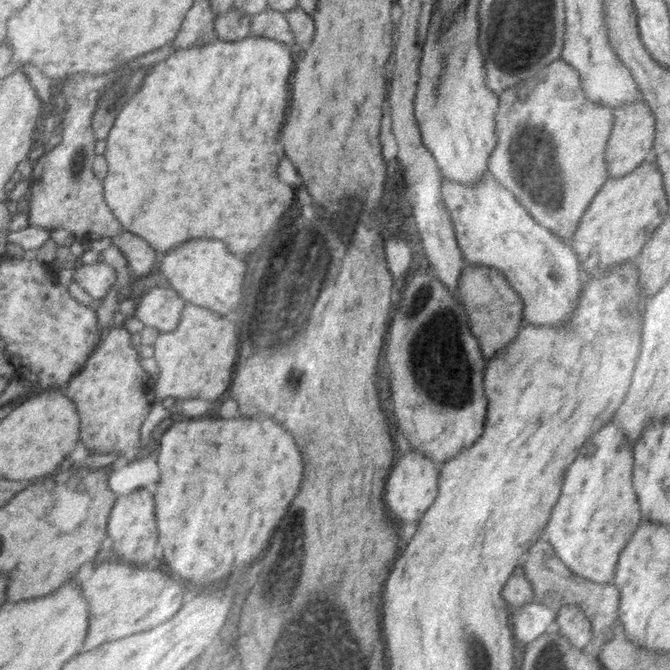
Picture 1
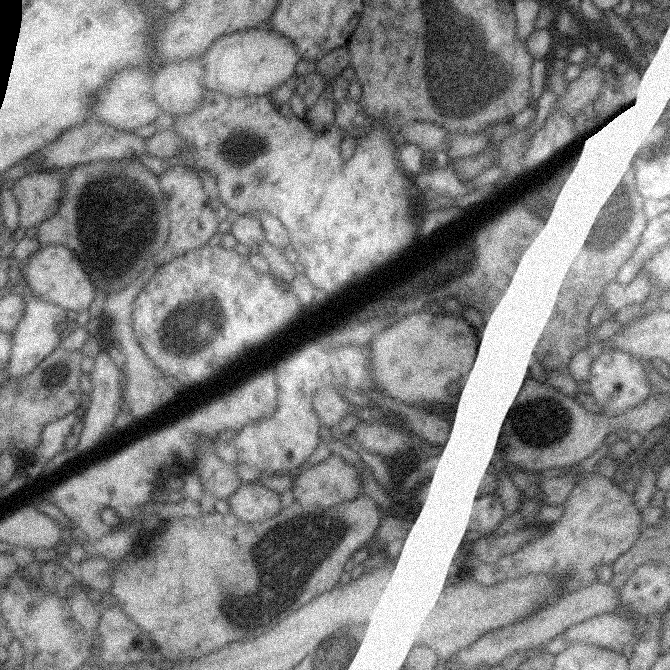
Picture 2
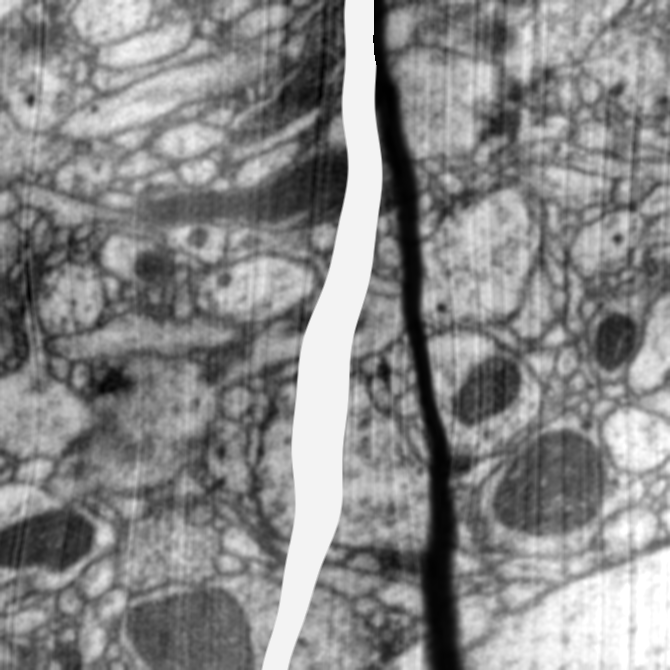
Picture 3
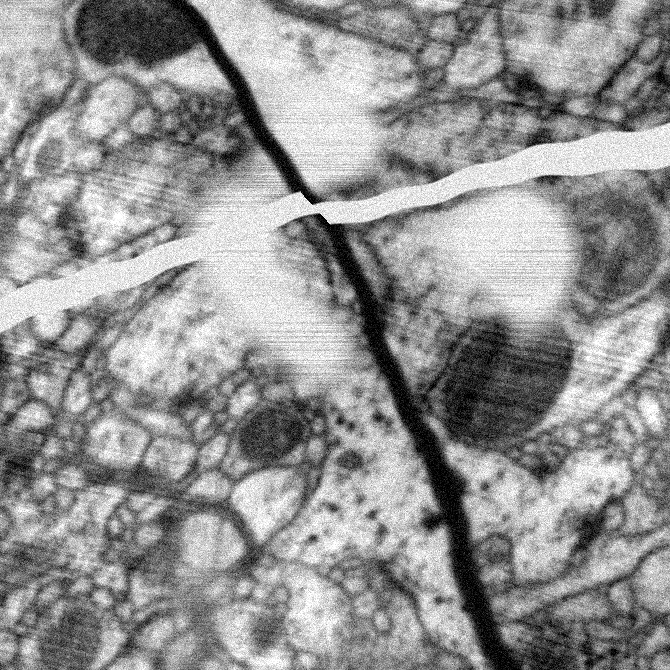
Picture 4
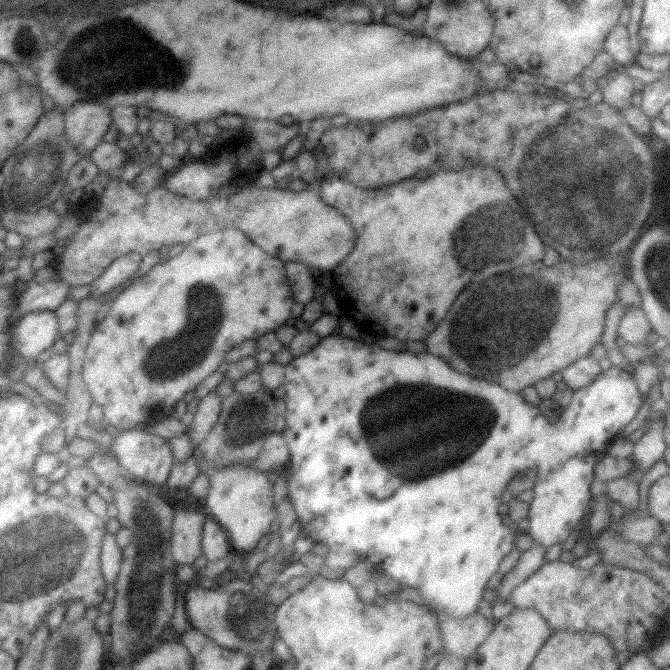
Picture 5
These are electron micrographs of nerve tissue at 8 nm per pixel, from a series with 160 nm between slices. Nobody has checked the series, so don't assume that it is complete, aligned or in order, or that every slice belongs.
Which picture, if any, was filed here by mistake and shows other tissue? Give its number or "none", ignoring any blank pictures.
1

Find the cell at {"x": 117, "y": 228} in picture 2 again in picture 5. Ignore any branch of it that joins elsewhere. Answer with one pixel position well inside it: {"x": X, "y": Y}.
{"x": 298, "y": 227}

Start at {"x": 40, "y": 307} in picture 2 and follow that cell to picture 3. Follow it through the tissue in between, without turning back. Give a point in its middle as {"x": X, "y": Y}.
{"x": 662, "y": 322}

